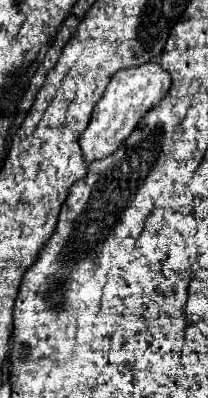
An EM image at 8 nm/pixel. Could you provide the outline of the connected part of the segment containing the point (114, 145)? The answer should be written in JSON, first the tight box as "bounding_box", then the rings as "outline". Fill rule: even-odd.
{"bounding_box":[79,63,171,165],"outline":[[[145,63],[141,67],[117,71],[111,77],[111,83],[107,85],[107,91],[103,93],[101,101],[95,105],[89,127],[81,135],[79,145],[83,149],[85,163],[89,165],[91,161],[115,153],[115,149],[119,149],[119,145],[123,145],[123,141],[135,131],[135,127],[149,113],[149,109],[153,109],[159,103],[159,99],[167,95],[169,87],[171,87],[171,77],[167,71],[161,69],[159,63]]]}

